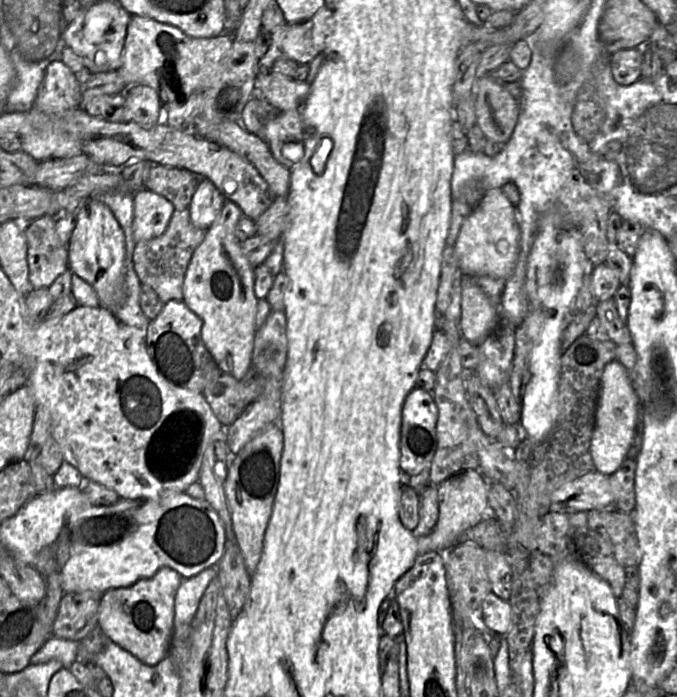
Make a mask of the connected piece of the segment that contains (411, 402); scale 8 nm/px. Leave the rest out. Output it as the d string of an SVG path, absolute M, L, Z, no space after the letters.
M415 387L405 398L402 407L400 429L400 469L409 476L419 474L423 470L430 470L432 460L437 449L436 425L438 408L431 393L420 387Z

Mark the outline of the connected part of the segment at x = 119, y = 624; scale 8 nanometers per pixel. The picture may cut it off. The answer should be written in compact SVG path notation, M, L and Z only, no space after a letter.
M169 567L131 586L110 589L102 595L97 625L107 637L145 665L154 666L169 653L174 628L174 602L182 576Z

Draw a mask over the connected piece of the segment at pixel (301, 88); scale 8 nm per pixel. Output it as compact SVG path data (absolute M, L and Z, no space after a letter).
M269 72L256 76L255 89L279 110L299 110L310 92L311 84L306 80L295 81Z

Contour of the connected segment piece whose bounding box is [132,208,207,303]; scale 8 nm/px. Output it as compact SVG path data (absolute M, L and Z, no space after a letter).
M188 208L176 209L162 235L136 244L132 260L134 271L139 281L151 287L163 303L182 300L187 267L206 231L191 222Z

